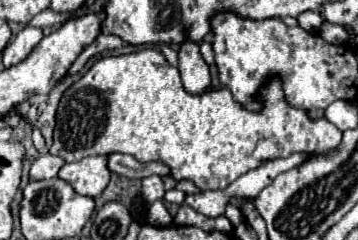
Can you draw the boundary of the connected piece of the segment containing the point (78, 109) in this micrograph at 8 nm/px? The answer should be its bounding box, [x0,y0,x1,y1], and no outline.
[50,47,342,189]

